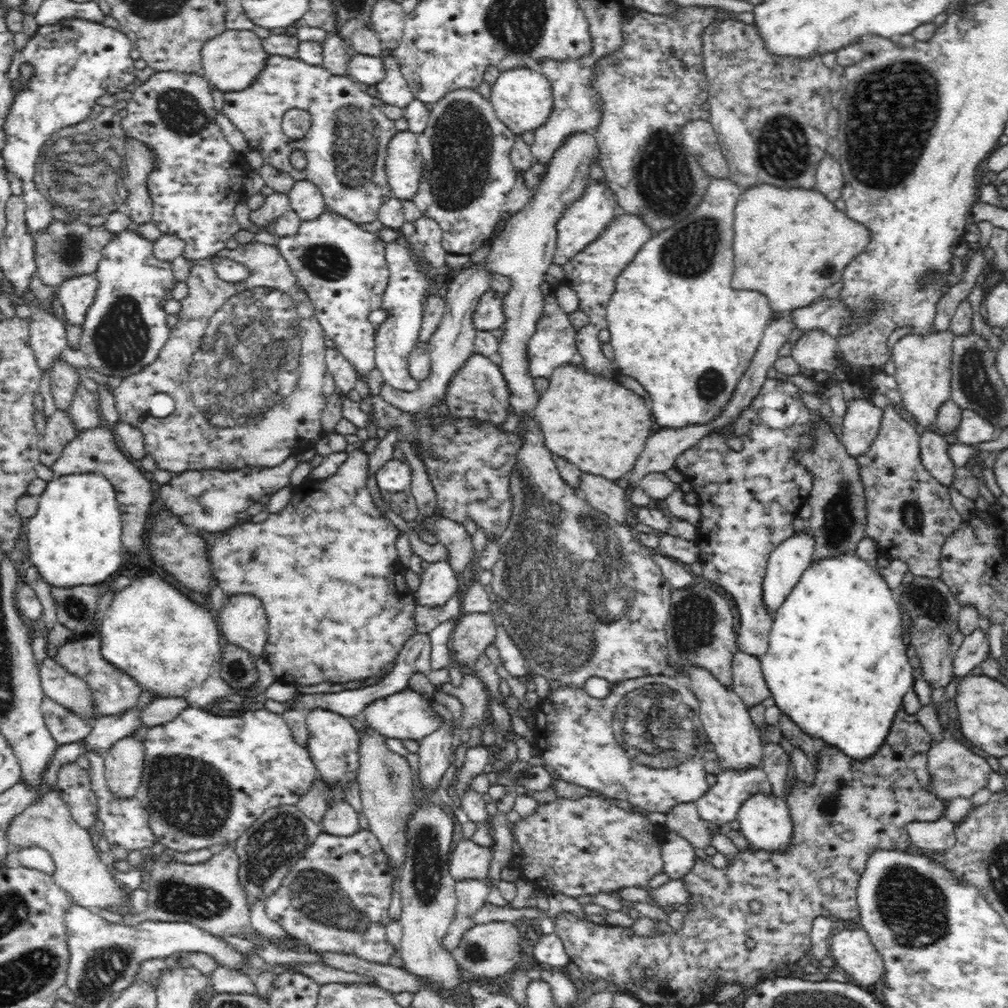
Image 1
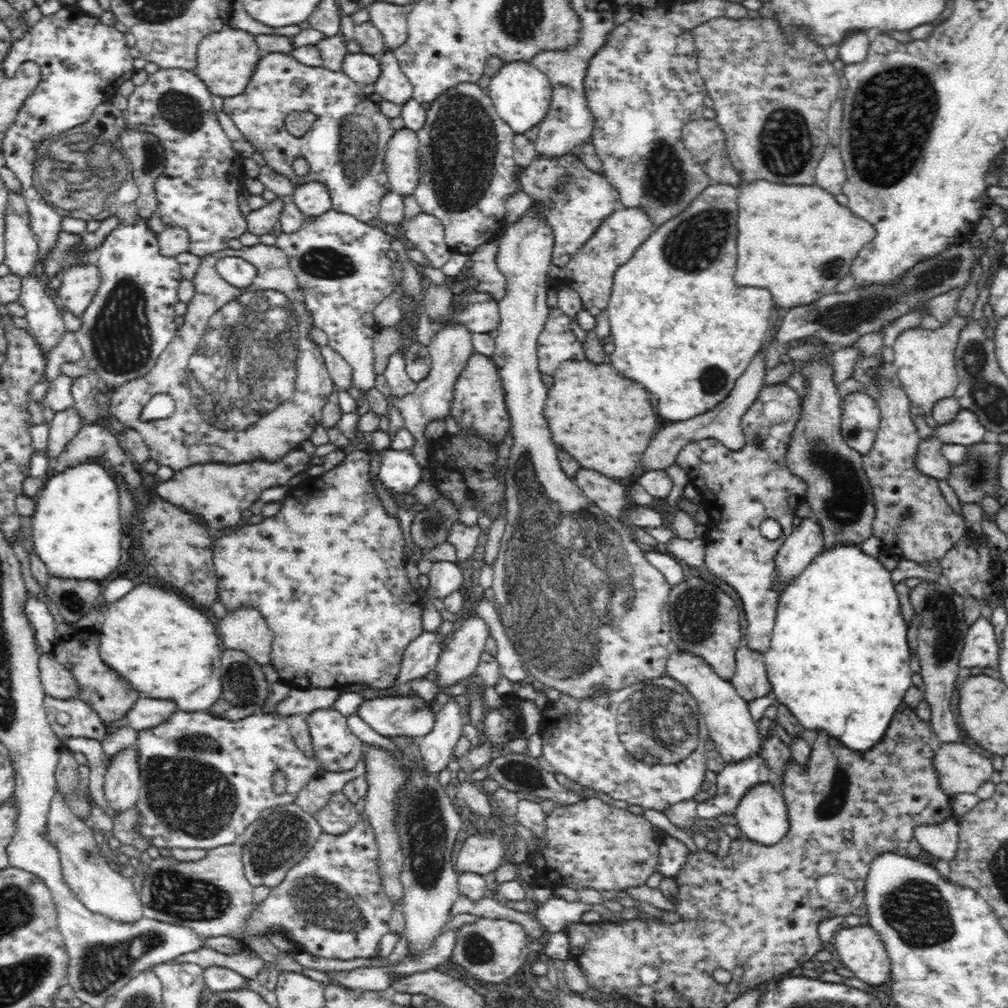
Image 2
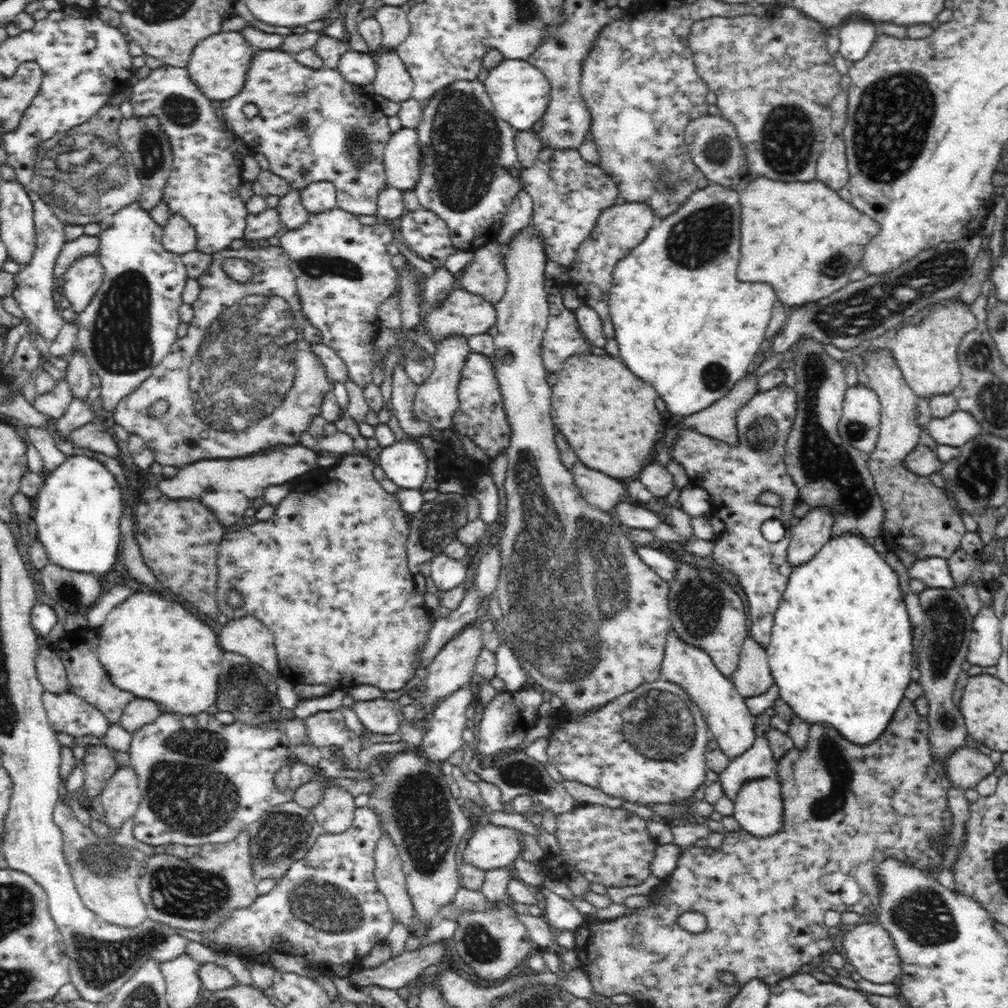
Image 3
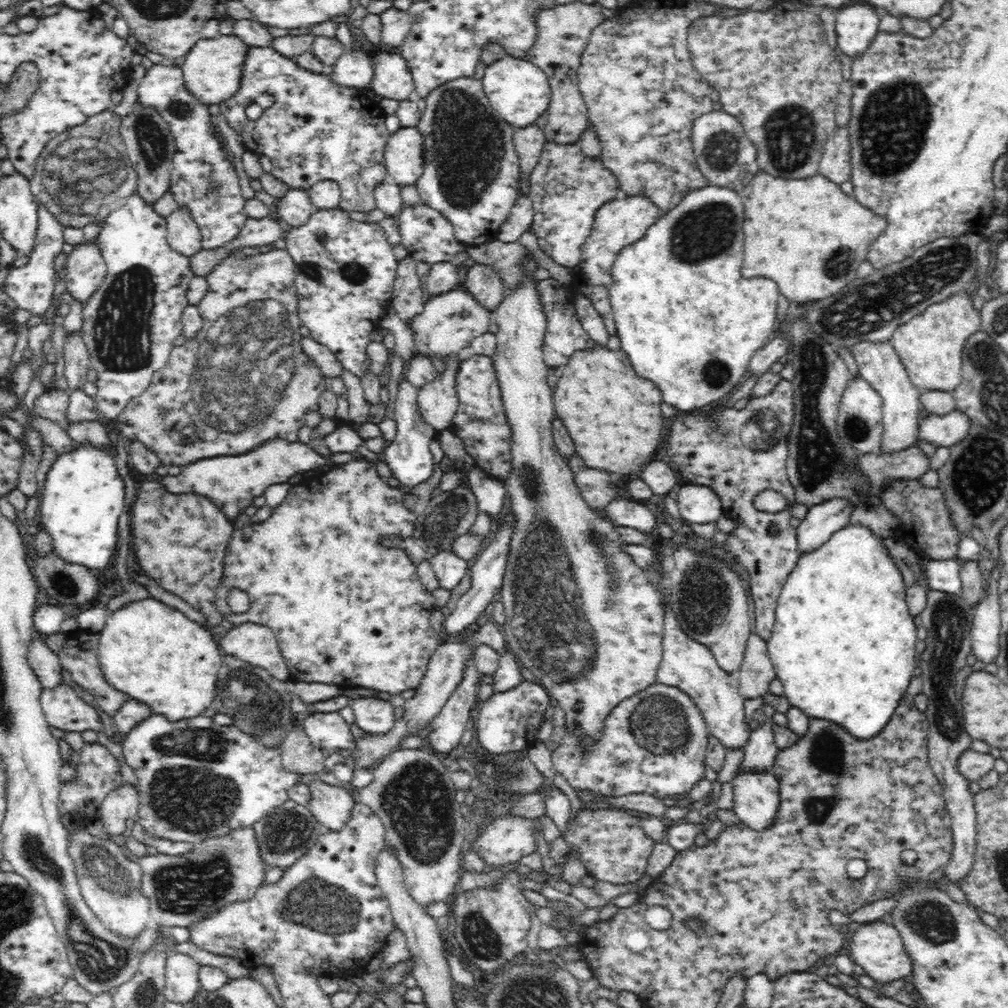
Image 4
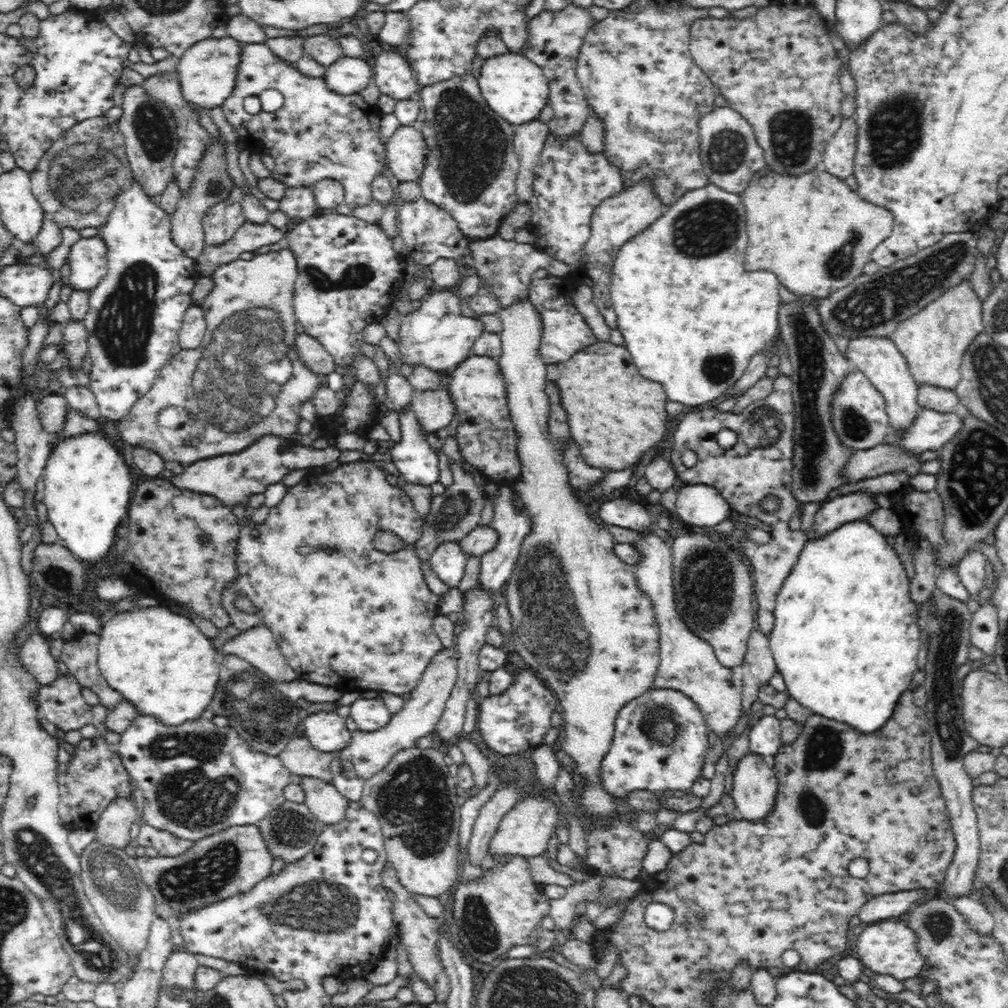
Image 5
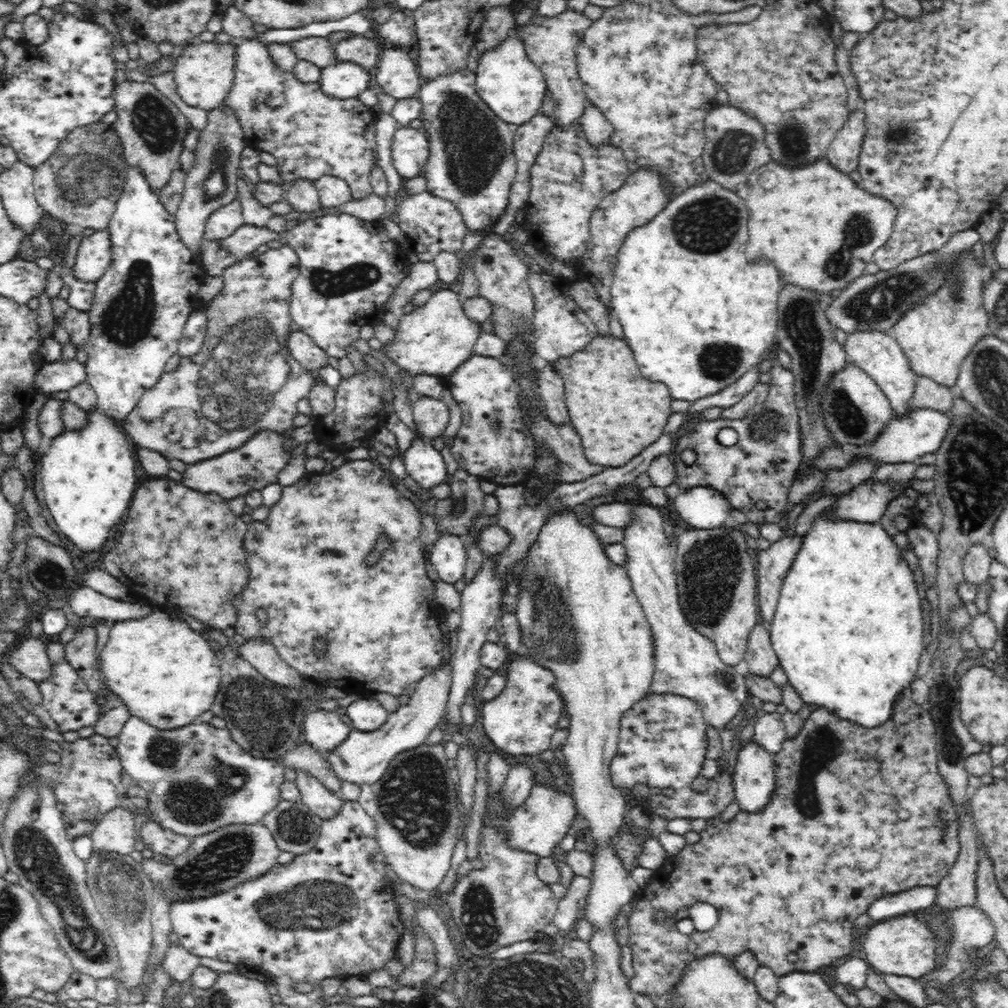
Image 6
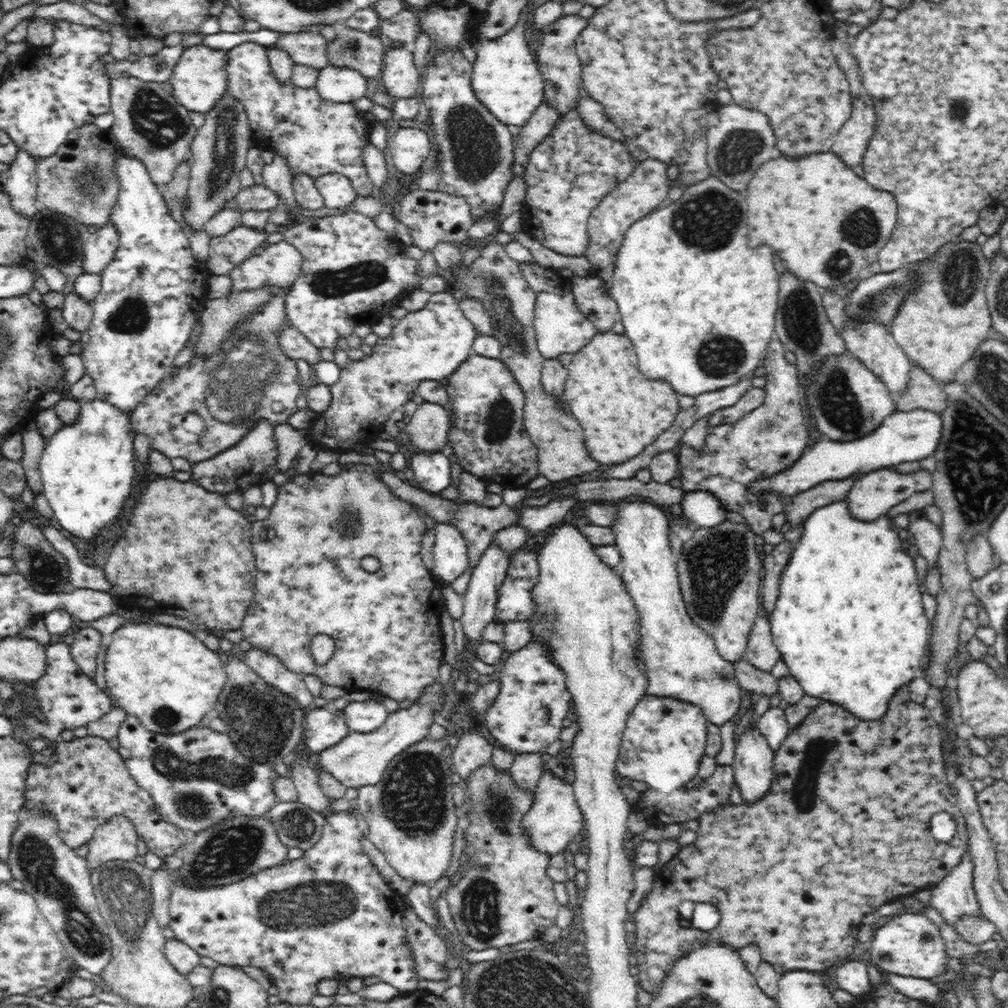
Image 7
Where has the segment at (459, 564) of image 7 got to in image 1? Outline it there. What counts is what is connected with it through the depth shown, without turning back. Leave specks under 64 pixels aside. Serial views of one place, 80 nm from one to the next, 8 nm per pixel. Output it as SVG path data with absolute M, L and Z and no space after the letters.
M448 561L430 563L419 577L419 587L413 591L418 605L443 607L458 592L457 575Z

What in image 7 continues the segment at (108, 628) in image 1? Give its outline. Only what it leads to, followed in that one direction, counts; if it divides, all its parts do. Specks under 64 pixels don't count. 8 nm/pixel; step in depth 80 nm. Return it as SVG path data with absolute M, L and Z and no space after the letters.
M154 622L127 623L113 632L107 647L105 678L115 705L127 714L136 715L144 728L155 733L169 735L198 727L200 720L215 708L227 681L225 665L217 652L209 650L196 636L180 627Z

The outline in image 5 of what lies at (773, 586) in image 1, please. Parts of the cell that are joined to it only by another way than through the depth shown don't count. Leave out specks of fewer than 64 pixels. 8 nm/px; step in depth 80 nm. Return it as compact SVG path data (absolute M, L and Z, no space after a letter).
M866 491L832 498L830 502L822 504L822 508L816 512L813 526L805 531L807 540L832 532L846 522L865 520L867 514L870 514L876 507L880 506L875 500L874 493Z

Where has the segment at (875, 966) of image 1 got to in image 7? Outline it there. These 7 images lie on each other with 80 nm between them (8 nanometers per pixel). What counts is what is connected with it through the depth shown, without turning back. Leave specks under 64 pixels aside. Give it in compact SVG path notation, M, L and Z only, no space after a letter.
M924 913L899 914L890 922L873 932L867 957L881 971L913 978L934 978L946 972L946 950L944 939L936 924L932 924Z

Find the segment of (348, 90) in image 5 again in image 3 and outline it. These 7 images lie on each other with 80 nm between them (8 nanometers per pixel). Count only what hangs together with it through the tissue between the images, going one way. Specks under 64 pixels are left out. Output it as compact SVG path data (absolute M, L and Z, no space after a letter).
M350 49L340 57L337 70L346 81L364 87L374 82L376 68L376 59L370 57L368 53Z

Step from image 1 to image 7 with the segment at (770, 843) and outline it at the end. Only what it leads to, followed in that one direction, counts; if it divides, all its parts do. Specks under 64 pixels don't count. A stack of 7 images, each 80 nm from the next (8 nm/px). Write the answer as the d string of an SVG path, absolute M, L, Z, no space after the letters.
M748 730L740 736L733 757L735 783L745 802L755 802L770 790L774 778L773 758L775 750L758 730Z

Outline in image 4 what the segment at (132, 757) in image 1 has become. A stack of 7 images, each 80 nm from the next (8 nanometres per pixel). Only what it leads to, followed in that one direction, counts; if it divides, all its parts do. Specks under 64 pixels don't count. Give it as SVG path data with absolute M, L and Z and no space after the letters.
M126 781L121 784L118 790L107 796L99 808L99 818L107 834L111 836L124 834L126 822L138 817L139 791Z

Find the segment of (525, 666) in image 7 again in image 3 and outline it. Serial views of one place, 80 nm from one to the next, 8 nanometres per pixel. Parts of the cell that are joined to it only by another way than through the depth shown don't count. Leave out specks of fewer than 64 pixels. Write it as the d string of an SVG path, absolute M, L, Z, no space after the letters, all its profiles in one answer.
M530 686L530 690L516 691L516 694L499 692L494 698L487 700L482 719L476 730L479 734L477 750L480 756L494 755L504 748L516 748L522 742L522 738L528 734L528 730L535 725L534 716L538 714L538 706L542 704L542 699L544 696L540 696L540 692L532 690Z

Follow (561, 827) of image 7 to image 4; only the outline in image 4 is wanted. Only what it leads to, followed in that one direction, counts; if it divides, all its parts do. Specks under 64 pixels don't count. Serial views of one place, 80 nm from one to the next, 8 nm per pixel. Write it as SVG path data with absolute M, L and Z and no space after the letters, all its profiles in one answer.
M504 816L499 819L492 820L492 822L480 833L477 837L473 835L474 843L471 848L478 852L482 857L484 864L488 866L504 866L506 864L520 862L520 858L526 854L532 854L536 850L536 840L532 836L532 832L536 830L538 822L534 820L524 820L520 816Z

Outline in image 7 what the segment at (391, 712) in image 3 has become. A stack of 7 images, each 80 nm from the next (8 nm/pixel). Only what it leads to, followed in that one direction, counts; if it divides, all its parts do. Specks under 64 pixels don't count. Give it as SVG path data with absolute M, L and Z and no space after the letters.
M374 699L362 702L349 701L340 714L350 732L357 733L377 731L389 715L382 702Z

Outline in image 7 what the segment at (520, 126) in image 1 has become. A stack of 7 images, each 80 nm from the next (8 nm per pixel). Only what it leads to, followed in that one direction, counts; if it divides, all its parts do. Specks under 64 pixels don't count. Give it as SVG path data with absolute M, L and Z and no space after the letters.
M528 12L521 13L519 22L505 36L477 42L477 57L473 62L471 85L478 102L506 126L524 126L543 102L545 78L534 60L524 32L528 27Z

